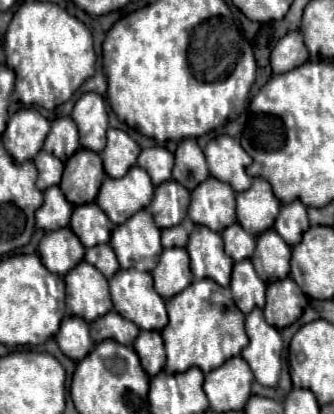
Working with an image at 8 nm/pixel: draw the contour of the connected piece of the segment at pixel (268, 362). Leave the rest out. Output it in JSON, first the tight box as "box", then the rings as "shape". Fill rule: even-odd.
{"box":[241,309,283,387],"shape":[[[253,309],[247,315],[245,329],[249,333],[249,345],[241,351],[241,357],[249,363],[249,367],[251,367],[251,371],[253,371],[253,375],[255,375],[259,385],[263,385],[263,387],[277,387],[279,377],[281,377],[281,349],[283,349],[281,333],[265,321],[261,309]]]}

